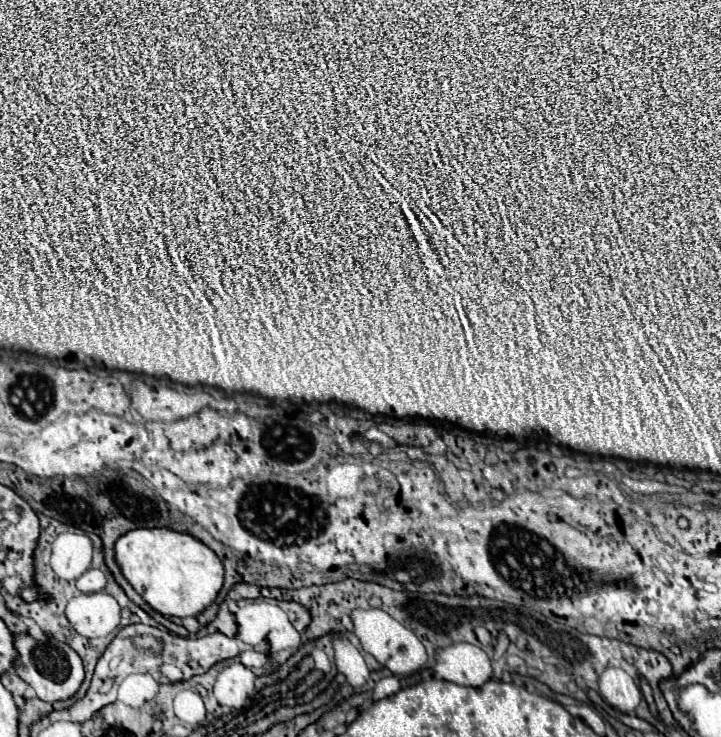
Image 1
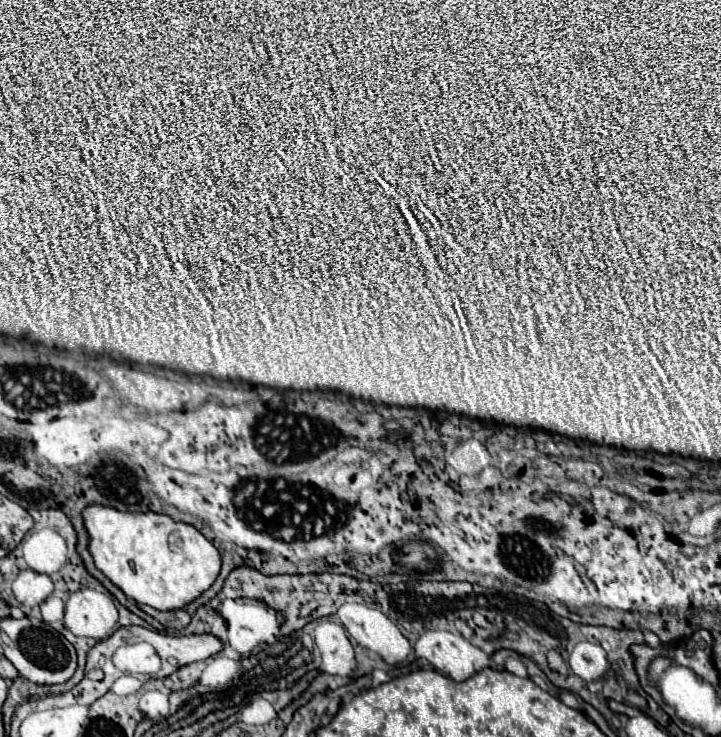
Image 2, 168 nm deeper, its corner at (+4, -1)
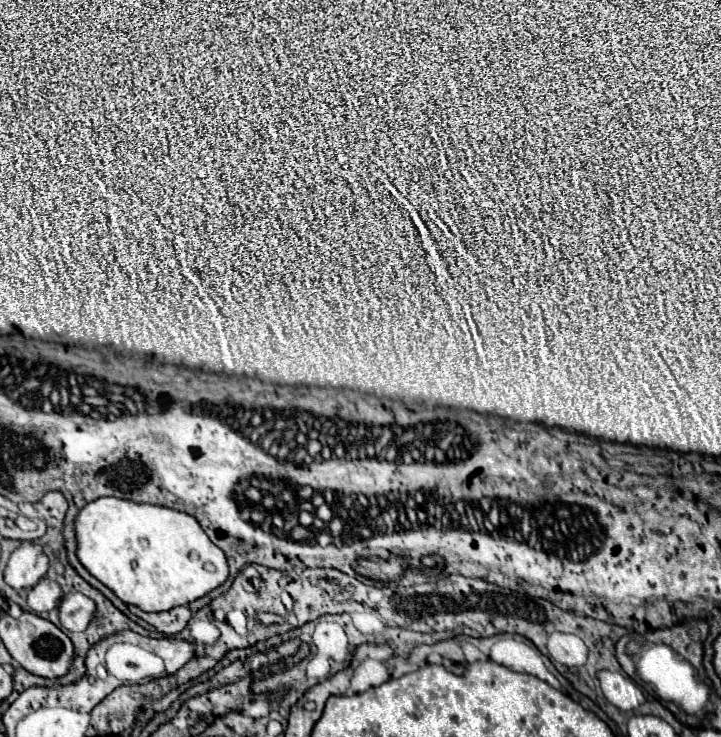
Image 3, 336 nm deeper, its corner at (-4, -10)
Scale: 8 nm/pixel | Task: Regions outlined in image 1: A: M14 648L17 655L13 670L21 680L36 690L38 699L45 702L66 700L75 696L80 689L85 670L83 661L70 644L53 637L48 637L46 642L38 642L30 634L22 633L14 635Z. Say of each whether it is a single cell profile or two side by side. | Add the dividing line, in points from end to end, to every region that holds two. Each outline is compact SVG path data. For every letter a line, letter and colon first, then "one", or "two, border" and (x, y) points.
A: one

